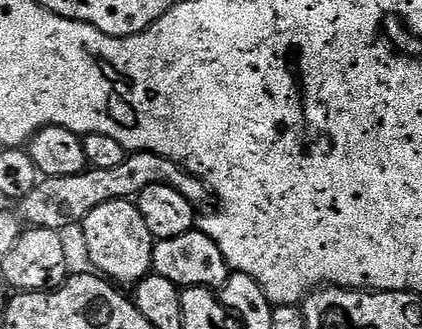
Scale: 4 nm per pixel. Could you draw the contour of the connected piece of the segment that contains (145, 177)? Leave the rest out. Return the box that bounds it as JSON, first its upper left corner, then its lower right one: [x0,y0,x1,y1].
[18,152,210,233]

